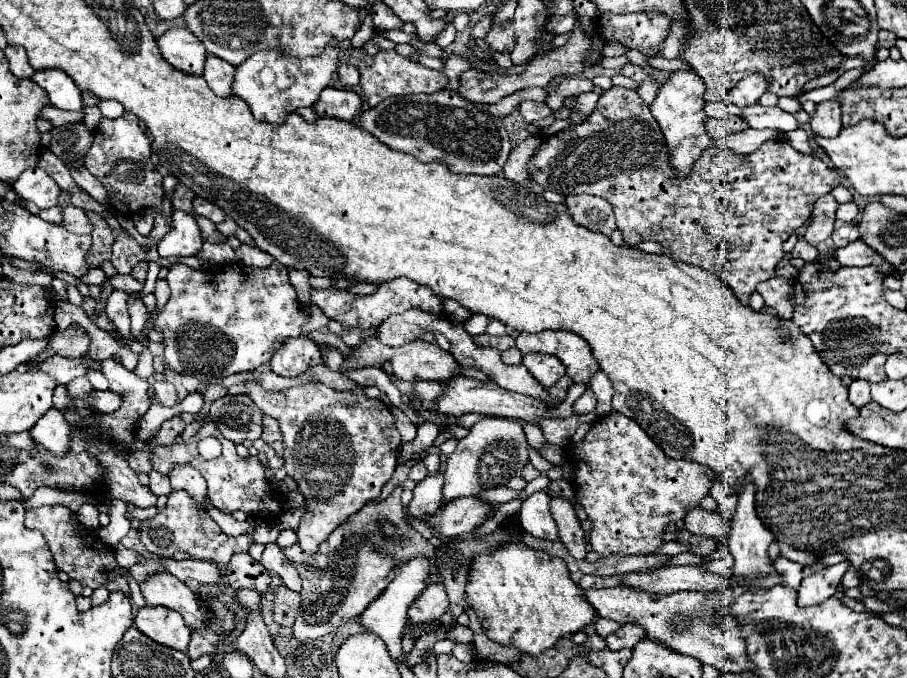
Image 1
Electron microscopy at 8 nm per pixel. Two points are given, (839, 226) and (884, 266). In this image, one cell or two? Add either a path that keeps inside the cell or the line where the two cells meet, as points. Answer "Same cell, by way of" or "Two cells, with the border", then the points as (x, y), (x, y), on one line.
Two cells, with the border (835, 250), (841, 249), (842, 247), (848, 245), (848, 243), (851, 243), (852, 241), (857, 241), (860, 238)

